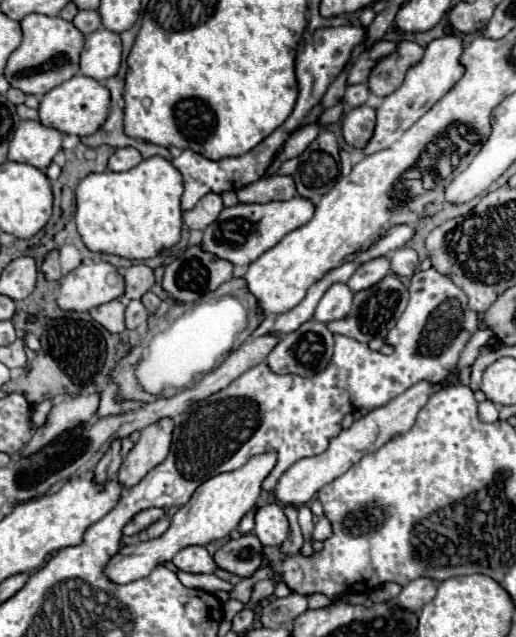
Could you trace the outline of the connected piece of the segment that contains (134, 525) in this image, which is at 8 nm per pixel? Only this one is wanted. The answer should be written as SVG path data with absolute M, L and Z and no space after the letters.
M156 507L154 509L144 509L138 515L134 515L132 521L124 527L124 535L136 535L136 533L140 533L146 527L150 527L152 523L156 523L162 517L164 517L162 509L156 509Z

